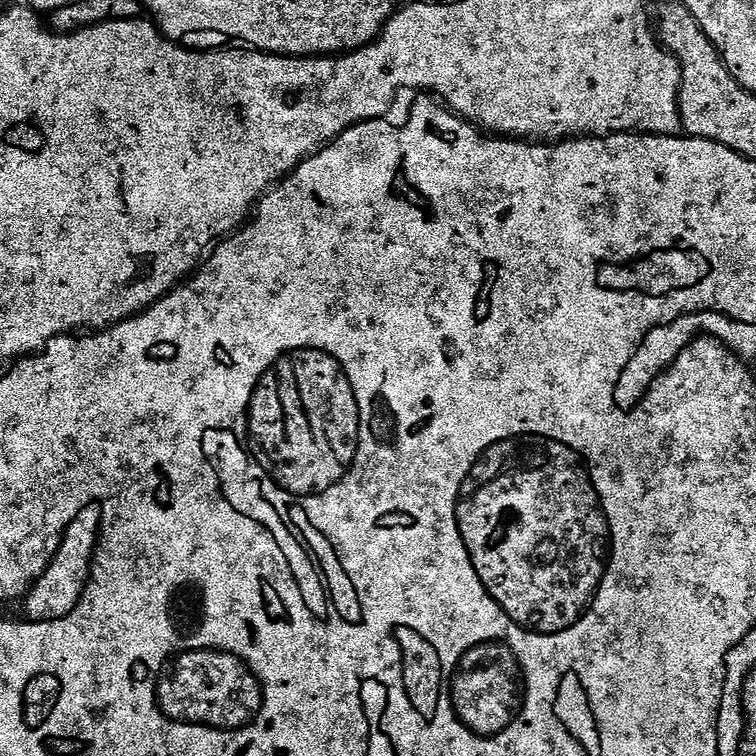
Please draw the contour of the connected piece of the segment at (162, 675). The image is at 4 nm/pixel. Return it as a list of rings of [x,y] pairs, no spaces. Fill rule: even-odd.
[[[214,641],[165,657],[152,684],[154,711],[167,724],[177,724],[184,731],[202,727],[219,737],[227,733],[237,737],[238,732],[256,725],[266,703],[266,685],[251,663]]]

